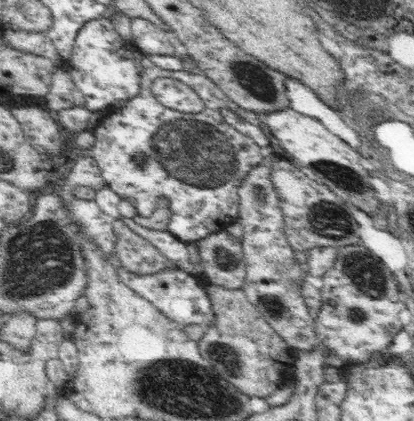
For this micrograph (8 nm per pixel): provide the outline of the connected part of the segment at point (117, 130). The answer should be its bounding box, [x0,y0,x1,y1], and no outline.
[70,55,262,243]

